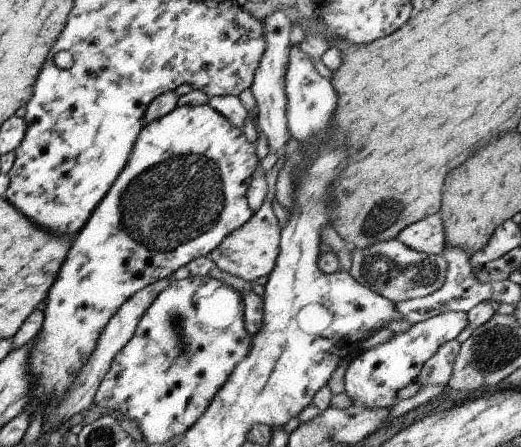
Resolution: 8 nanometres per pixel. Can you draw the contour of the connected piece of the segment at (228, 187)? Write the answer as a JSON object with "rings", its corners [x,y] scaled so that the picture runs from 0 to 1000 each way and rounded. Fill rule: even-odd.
{"rings":[[[399,230],[392,235],[342,237],[324,255],[311,260],[311,264],[278,277],[263,322],[257,327],[246,369],[240,374],[240,380],[234,380],[228,398],[223,398],[219,414],[211,421],[196,452],[192,452],[192,459],[180,470],[165,503],[144,528],[107,629],[92,653],[92,676],[88,676],[88,691],[83,696],[86,716],[81,725],[81,736],[65,754],[67,779],[60,785],[56,799],[60,834],[67,846],[63,895],[60,897],[56,919],[61,922],[69,911],[79,908],[83,890],[92,890],[94,904],[86,906],[84,917],[84,946],[90,942],[90,931],[106,919],[109,908],[129,886],[129,877],[136,870],[144,848],[154,839],[155,826],[180,790],[188,756],[200,740],[209,714],[223,702],[238,676],[255,667],[257,660],[280,640],[326,620],[340,602],[359,595],[369,582],[382,575],[397,575],[399,568],[417,557],[436,526],[463,510],[488,485],[488,477],[476,461],[472,430],[482,409],[482,394],[497,369],[489,333],[488,322],[476,318],[463,289],[445,282],[426,255],[409,246]]]}

